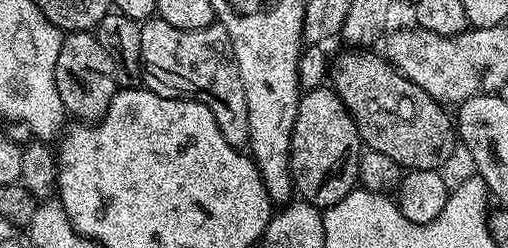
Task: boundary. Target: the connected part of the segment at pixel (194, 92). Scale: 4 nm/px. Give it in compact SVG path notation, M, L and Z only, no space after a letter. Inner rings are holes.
M159 18L143 21L140 24L140 67L143 87L149 88L159 96L198 101L202 106L206 106L206 110L210 110L210 114L214 114L214 122L218 130L222 130L222 138L226 138L226 142L230 142L232 148L247 149L250 114L246 106L246 94L242 86L242 78L238 74L230 34L226 34L226 30L219 22L207 24L198 30L186 30L178 26L170 26L170 22Z

